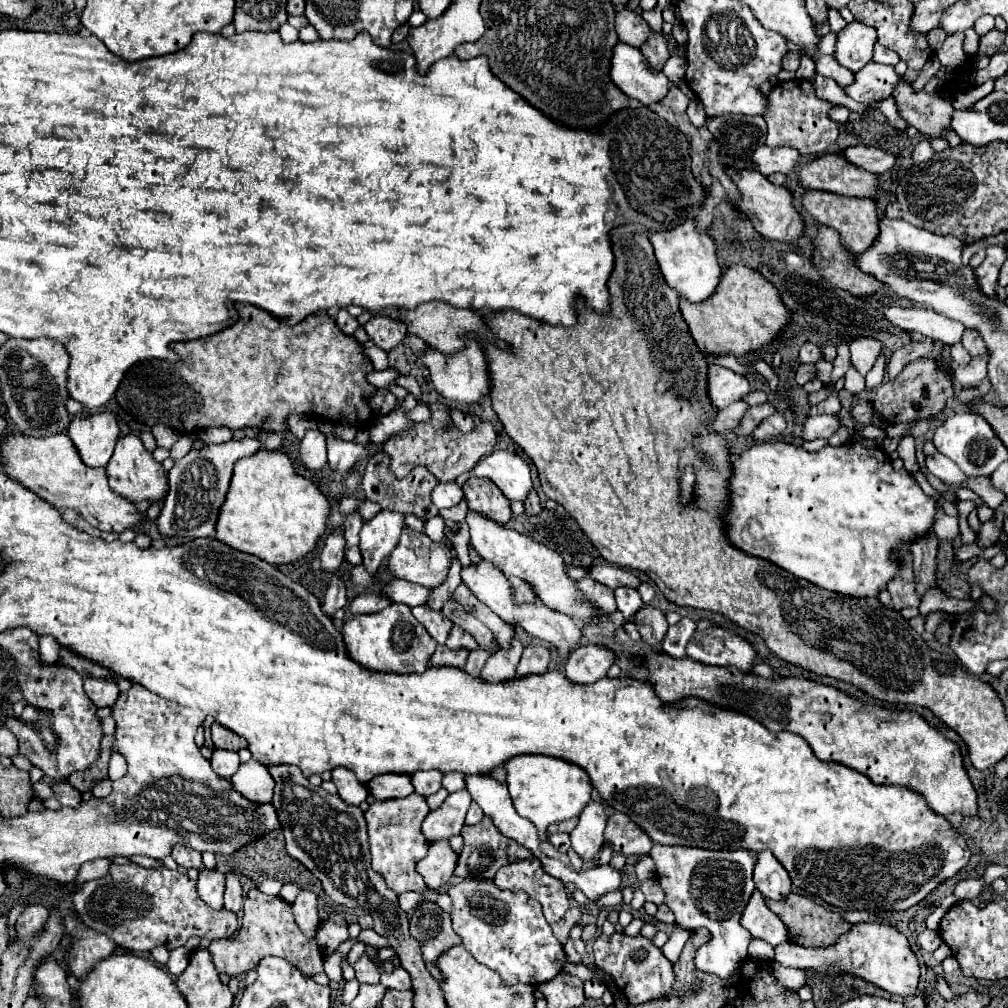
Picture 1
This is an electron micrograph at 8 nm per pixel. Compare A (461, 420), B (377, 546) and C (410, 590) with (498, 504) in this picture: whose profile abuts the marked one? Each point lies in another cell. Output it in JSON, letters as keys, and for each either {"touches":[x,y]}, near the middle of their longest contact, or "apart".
{"A":"apart","B":"apart","C":"apart"}

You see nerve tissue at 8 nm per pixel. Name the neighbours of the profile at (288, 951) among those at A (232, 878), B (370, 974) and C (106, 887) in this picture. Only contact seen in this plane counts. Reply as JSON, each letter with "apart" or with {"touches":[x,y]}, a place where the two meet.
{"A":{"touches":[242,901]},"B":"apart","C":{"touches":[228,937]}}

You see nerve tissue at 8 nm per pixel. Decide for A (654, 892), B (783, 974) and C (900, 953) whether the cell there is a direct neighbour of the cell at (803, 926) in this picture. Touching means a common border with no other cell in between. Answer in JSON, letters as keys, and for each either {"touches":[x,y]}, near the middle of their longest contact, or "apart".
{"A":"apart","B":"apart","C":{"touches":[820,946]}}

